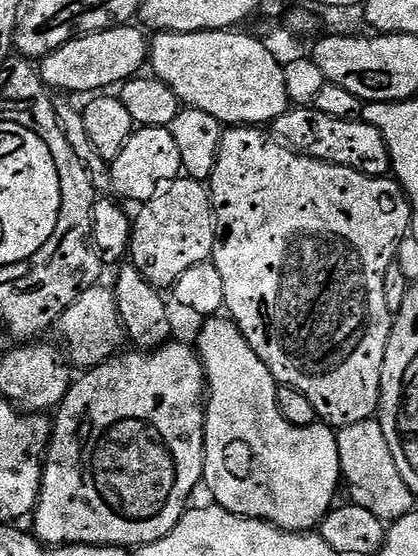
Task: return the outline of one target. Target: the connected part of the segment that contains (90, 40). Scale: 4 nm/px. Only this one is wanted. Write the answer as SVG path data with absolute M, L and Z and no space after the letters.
M131 23L118 25L115 29L105 29L99 33L87 33L85 37L77 37L74 41L64 43L56 52L41 58L42 83L51 90L90 93L86 95L113 90L110 89L113 85L114 88L121 86L123 81L139 76L147 68L150 46L145 35L147 36L137 24Z

